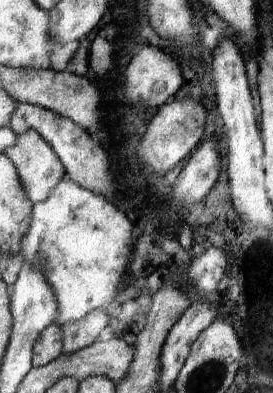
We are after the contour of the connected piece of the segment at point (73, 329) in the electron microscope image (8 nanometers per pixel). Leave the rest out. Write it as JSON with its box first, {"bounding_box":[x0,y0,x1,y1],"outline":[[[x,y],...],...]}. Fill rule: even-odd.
{"bounding_box":[63,310,109,354],"outline":[[[98,310],[84,316],[83,320],[65,323],[63,330],[63,351],[72,354],[92,345],[97,336],[109,324],[108,310]]]}

